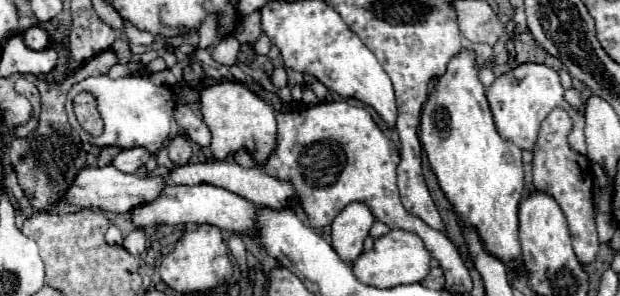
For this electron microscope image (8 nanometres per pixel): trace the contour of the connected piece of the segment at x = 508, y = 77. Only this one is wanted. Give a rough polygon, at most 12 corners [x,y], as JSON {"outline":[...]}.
{"outline":[[523,63],[485,91],[499,135],[535,149],[541,121],[563,107],[569,145],[585,153],[583,113],[557,71]]}

